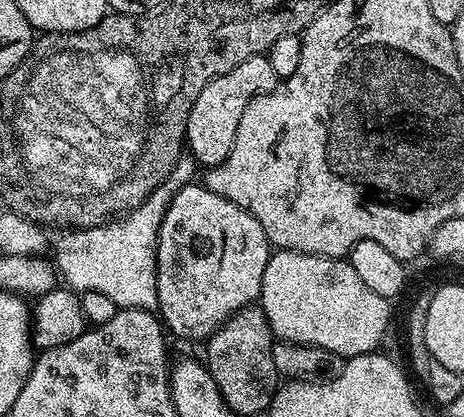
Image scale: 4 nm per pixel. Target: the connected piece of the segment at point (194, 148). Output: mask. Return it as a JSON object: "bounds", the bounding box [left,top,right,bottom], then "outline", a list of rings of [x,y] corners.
{"bounds":[185,54,280,169],"outline":[[[261,54],[249,57],[249,61],[241,61],[241,65],[229,69],[229,73],[221,73],[221,77],[211,79],[205,89],[197,93],[197,101],[193,101],[193,109],[189,113],[185,147],[200,168],[210,169],[229,157],[229,149],[233,149],[233,137],[237,137],[237,125],[241,125],[241,113],[245,113],[245,109],[258,95],[269,93],[280,82],[277,73],[273,73],[273,65],[269,65],[266,54]]]}

